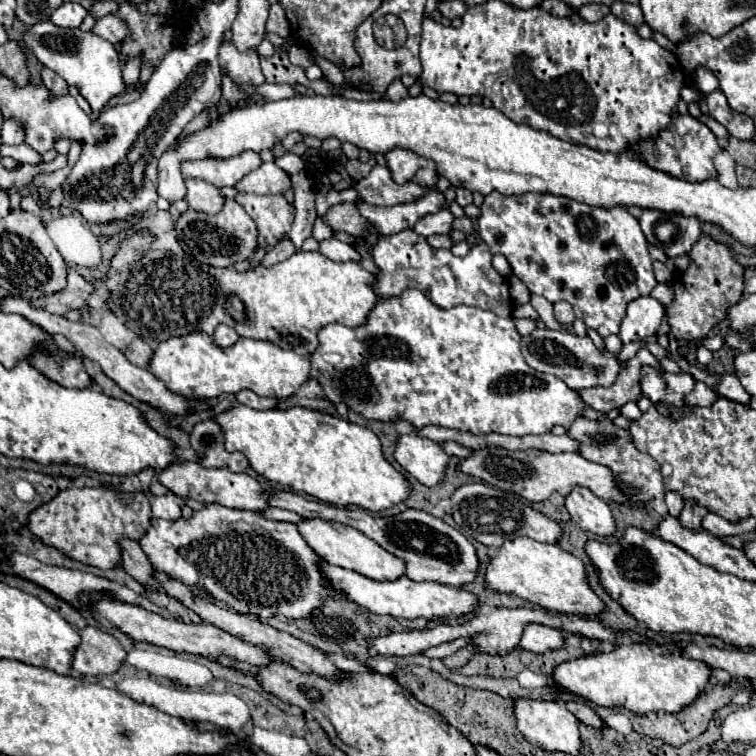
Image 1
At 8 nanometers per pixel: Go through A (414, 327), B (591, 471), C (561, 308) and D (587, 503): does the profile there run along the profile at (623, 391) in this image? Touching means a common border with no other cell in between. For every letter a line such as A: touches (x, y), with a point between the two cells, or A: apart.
A: touches (583, 399)
B: apart
C: apart
D: apart

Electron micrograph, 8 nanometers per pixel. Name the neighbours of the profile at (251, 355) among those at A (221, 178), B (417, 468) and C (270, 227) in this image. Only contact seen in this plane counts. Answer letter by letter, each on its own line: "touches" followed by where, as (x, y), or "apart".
A: apart
B: apart
C: apart

